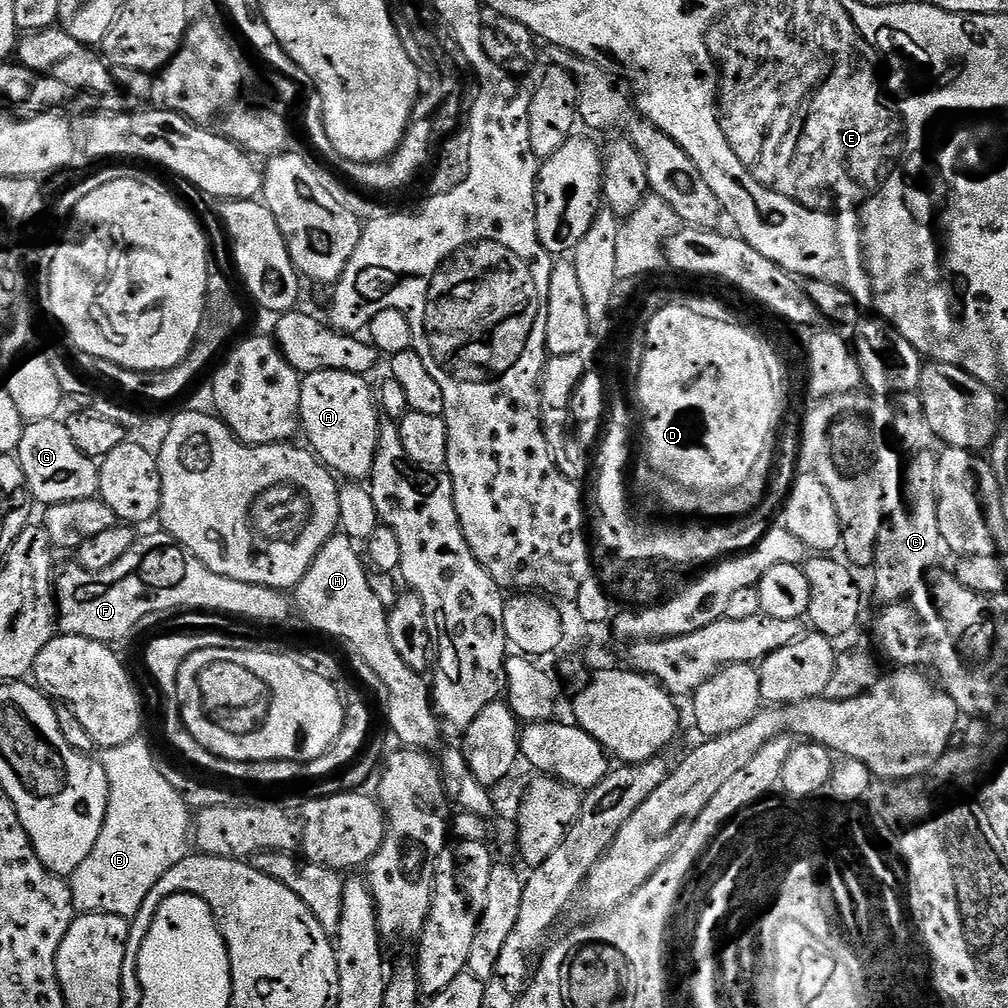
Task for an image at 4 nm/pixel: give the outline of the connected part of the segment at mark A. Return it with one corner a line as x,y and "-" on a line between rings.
333,368
307,373
300,382
300,422
307,447
325,468
348,482
364,482
371,477
378,448
382,413
377,393
368,382
358,374

